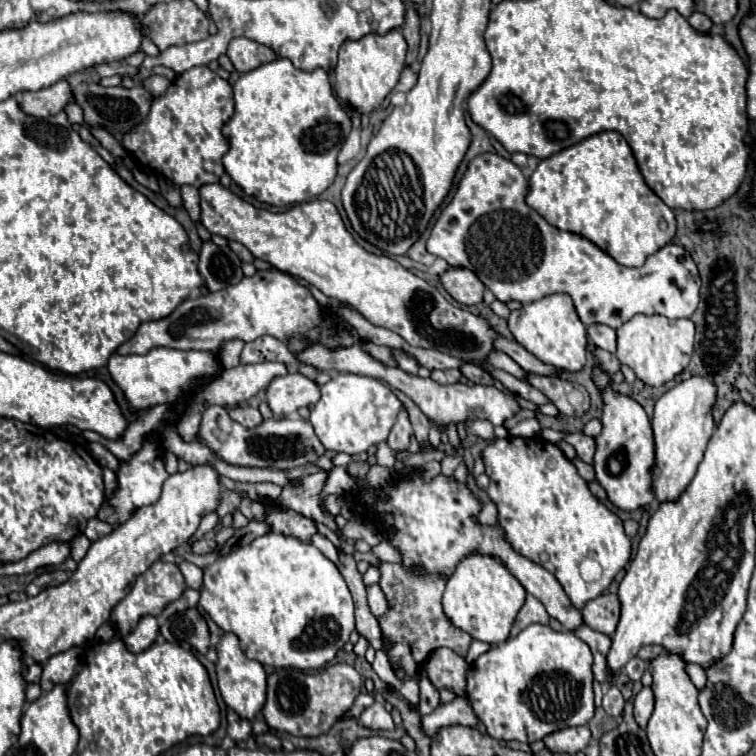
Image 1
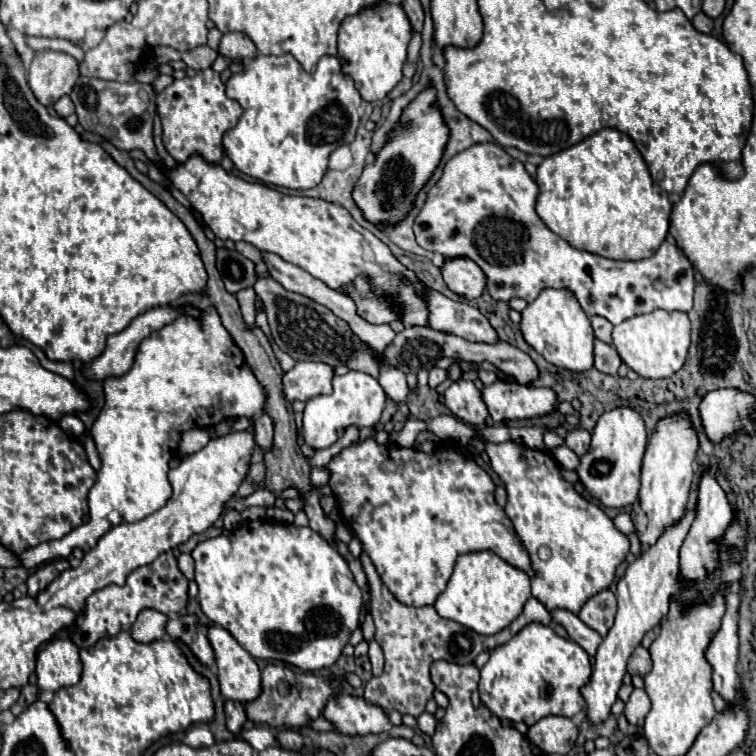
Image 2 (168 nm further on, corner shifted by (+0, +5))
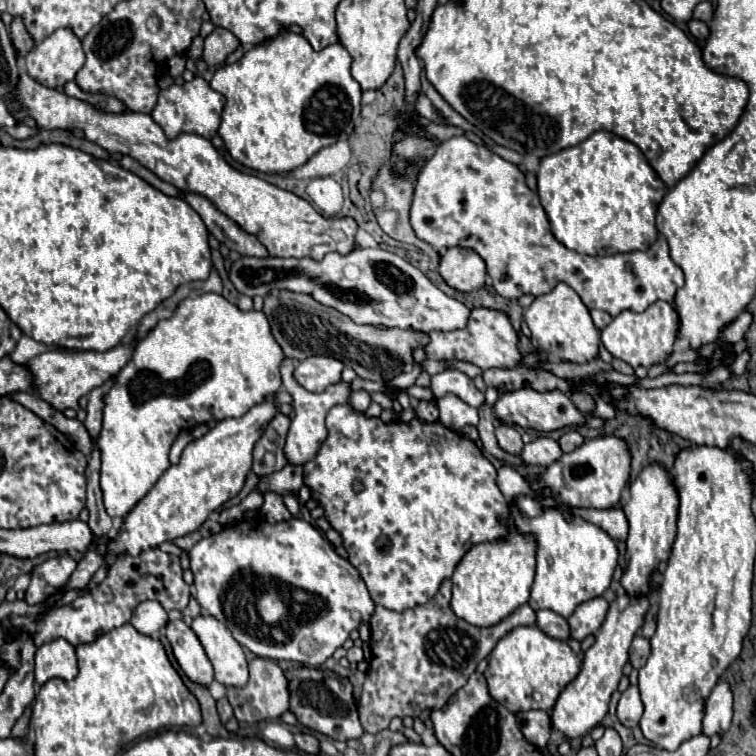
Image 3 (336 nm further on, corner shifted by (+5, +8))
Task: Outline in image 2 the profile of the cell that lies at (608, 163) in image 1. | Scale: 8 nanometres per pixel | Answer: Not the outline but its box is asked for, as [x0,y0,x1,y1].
[536,128,670,260]

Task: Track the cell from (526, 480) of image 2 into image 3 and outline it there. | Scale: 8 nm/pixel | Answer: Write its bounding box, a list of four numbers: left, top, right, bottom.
[511,507,619,619]

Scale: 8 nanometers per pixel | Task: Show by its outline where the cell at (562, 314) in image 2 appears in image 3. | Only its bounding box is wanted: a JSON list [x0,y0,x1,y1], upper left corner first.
[525,283,599,363]

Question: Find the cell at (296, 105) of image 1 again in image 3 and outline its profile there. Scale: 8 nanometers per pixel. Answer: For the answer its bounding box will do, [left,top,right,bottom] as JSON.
[209,29,361,173]

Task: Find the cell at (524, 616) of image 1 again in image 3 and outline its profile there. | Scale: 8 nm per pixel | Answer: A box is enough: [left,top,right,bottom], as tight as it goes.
[359,581,535,733]

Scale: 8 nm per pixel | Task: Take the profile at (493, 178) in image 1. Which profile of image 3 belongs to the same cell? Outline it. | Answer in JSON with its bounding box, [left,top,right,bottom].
[411,137,683,317]

